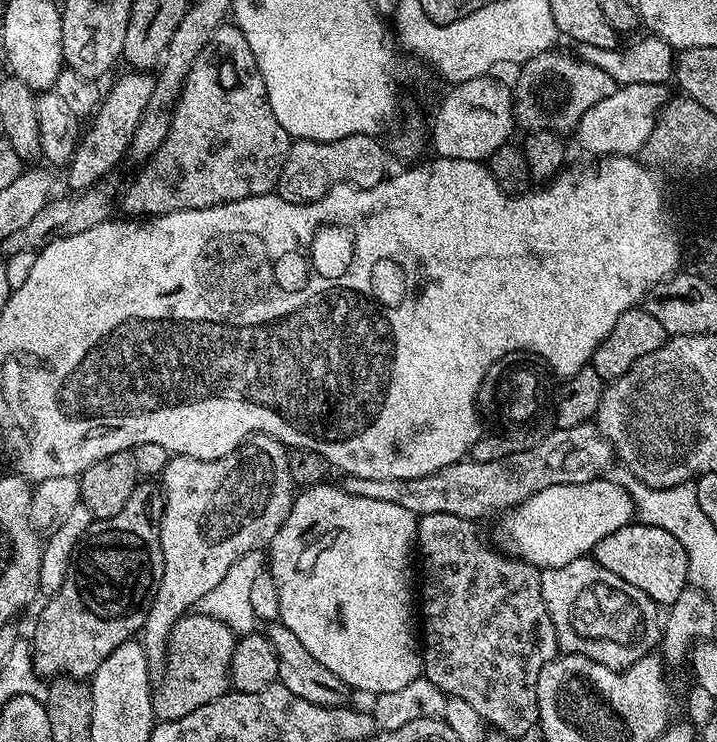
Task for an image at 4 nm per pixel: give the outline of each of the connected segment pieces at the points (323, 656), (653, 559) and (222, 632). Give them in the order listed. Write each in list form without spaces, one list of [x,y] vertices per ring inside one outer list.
[[[325,482],[305,488],[295,493],[292,509],[282,522],[278,534],[270,545],[270,571],[274,582],[278,582],[278,606],[280,607],[279,623],[285,624],[294,635],[302,641],[302,646],[310,650],[330,674],[338,674],[342,682],[352,690],[370,690],[374,693],[402,690],[402,686],[410,686],[410,682],[421,679],[424,666],[422,644],[412,633],[412,612],[414,616],[414,584],[412,588],[412,556],[414,560],[414,545],[416,542],[417,516],[403,506],[394,506],[394,502],[384,502],[382,498],[362,498],[358,494],[350,494],[339,483]]]
[[[633,522],[614,534],[606,534],[594,550],[594,559],[610,574],[618,574],[630,586],[638,586],[657,606],[675,602],[678,594],[689,587],[687,552],[682,543],[670,534],[670,530],[658,526]]]
[[[196,610],[180,617],[170,630],[164,673],[152,693],[152,715],[157,721],[186,718],[198,706],[214,702],[230,691],[230,662],[237,633],[216,617]]]

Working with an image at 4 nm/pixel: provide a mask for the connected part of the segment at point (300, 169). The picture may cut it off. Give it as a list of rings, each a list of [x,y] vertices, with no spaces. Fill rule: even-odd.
[[[350,134],[334,142],[314,142],[298,140],[292,143],[282,166],[278,195],[286,202],[310,204],[320,200],[334,186],[355,184],[358,188],[378,186],[390,172],[388,169],[389,153],[379,144],[376,136]]]

